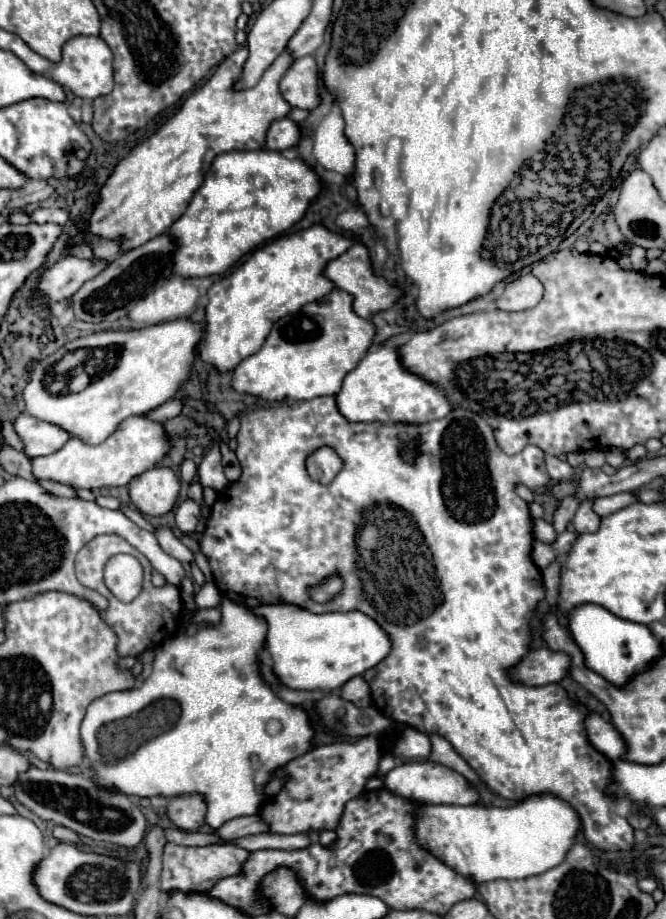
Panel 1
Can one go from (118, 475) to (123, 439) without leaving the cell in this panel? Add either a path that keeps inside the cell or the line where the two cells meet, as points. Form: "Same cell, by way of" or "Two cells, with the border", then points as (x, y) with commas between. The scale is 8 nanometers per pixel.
Same cell, by way of (121, 457)

